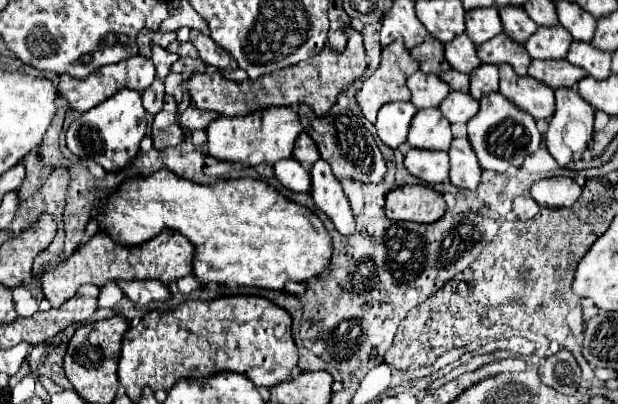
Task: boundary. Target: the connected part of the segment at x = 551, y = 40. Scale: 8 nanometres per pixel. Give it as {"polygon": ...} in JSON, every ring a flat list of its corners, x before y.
{"polygon":[[555,25,553,29,537,29,533,37,525,43,525,49,531,59,565,59,573,37]]}

